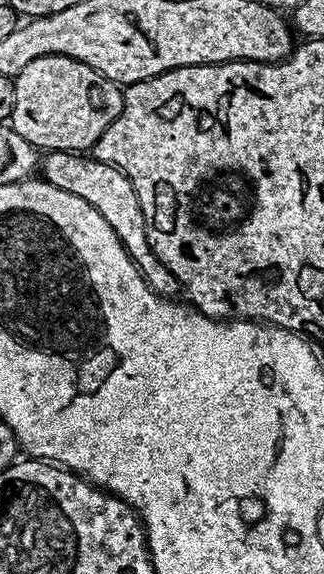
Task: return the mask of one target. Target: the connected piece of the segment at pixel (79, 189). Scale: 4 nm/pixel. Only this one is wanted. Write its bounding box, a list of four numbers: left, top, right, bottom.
[42,150,182,298]

